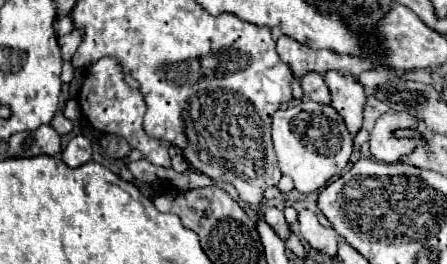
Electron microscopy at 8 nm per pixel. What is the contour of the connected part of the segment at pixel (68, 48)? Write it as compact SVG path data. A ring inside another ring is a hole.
M70 32L68 36L60 36L58 44L62 48L62 60L68 62L80 44L80 36L76 36L76 32Z

